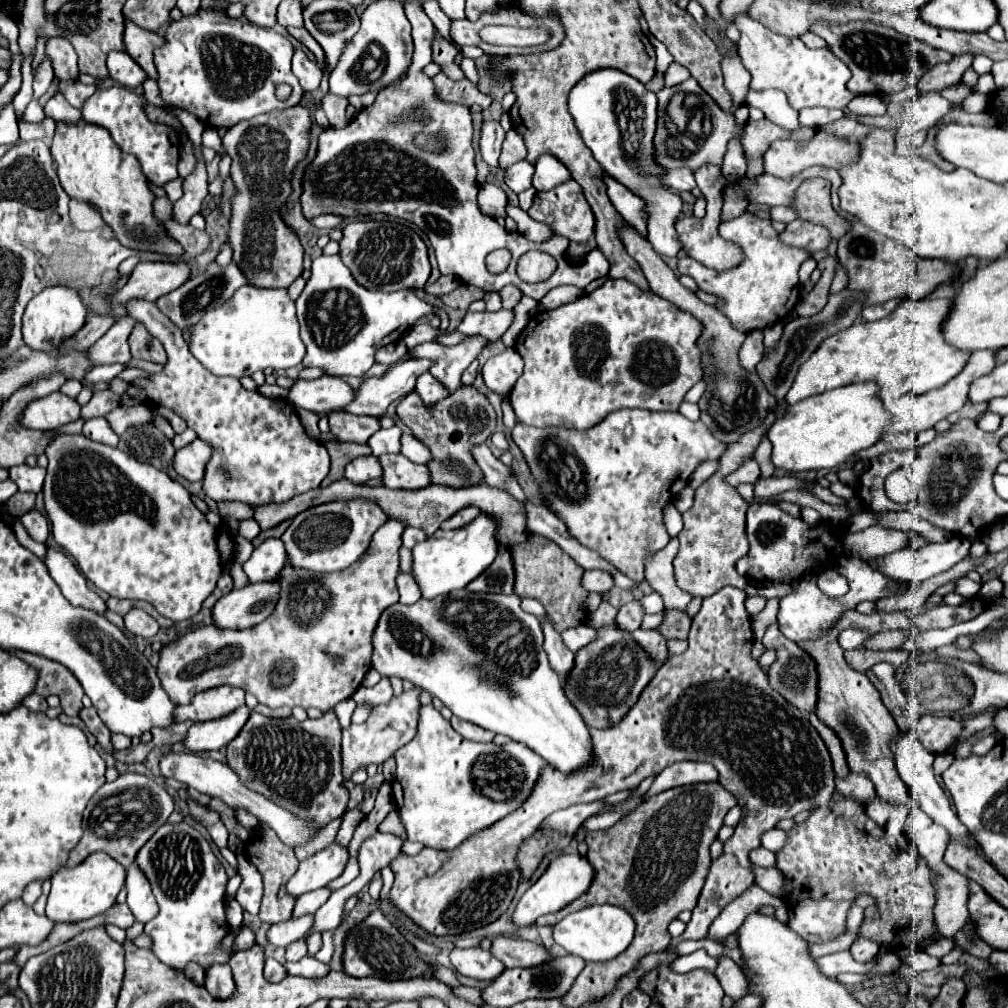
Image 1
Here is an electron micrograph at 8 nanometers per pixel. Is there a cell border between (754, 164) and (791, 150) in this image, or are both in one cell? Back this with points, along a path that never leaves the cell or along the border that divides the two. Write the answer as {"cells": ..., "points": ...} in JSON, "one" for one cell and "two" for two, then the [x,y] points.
{"cells":"two","points":[[763,174],[763,163],[761,162],[761,158],[775,140],[793,139],[796,141],[809,141],[815,135],[815,130]]}

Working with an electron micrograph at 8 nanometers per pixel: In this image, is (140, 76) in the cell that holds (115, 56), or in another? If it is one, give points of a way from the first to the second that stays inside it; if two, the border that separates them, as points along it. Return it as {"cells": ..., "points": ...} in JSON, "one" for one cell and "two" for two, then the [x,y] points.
{"cells":"one","points":[[124,71],[130,78]]}

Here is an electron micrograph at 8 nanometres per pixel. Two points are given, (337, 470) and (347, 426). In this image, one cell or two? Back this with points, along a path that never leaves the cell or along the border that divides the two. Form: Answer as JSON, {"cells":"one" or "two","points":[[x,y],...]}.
{"cells":"two","points":[[336,439],[344,443],[367,444]]}

